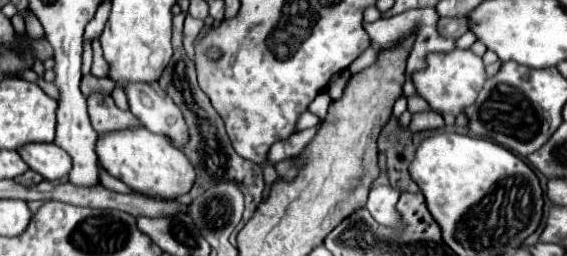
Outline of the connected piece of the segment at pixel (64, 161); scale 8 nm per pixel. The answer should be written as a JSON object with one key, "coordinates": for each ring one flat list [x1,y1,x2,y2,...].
{"coordinates":[[31,142,31,144,23,144,17,152,23,158,23,162,33,172,41,174,45,180,59,180,61,176,69,174,71,158,57,144]]}

